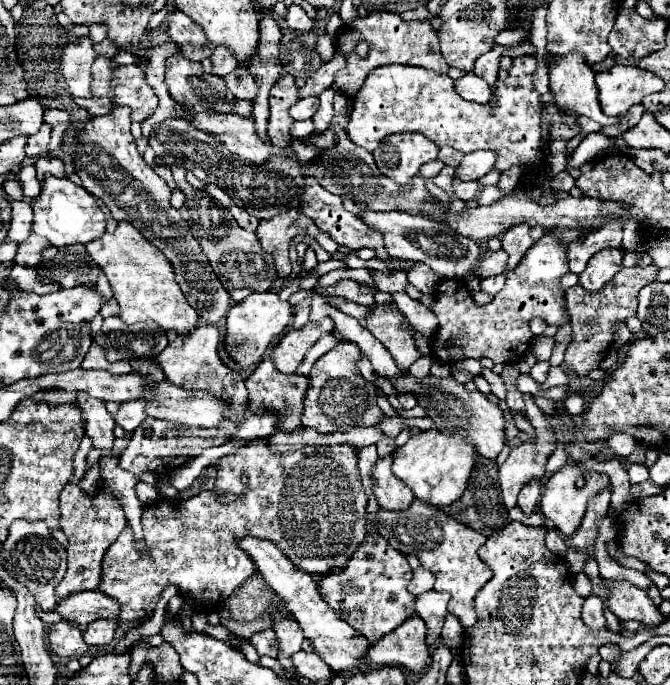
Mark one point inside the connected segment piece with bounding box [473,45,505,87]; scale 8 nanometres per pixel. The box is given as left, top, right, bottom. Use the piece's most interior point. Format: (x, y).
(487, 67)

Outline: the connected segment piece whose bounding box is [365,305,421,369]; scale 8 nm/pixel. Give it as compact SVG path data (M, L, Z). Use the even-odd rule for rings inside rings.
M381 305L367 317L365 325L375 335L375 339L379 339L387 347L395 363L401 369L409 369L421 357L421 353L415 345L413 333L405 331L401 327L401 321L403 313L397 307Z

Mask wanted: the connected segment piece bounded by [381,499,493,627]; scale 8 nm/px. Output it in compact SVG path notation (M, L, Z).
M415 499L413 507L409 507L409 511L403 511L401 515L397 515L397 511L391 513L383 509L381 521L385 521L383 537L389 541L389 545L401 553L415 555L421 561L421 565L437 577L435 591L449 591L449 613L459 617L463 627L471 627L471 623L477 621L473 597L493 575L477 557L477 549L485 543L485 535L455 521L451 515L421 499Z

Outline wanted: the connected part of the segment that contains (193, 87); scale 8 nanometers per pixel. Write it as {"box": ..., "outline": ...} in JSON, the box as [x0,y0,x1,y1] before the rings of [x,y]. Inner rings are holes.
{"box":[165,53,237,113],"outline":[[[181,53],[171,55],[165,63],[165,81],[169,85],[171,97],[177,103],[189,109],[201,105],[215,113],[231,113],[235,109],[237,97],[227,89],[223,79],[203,73],[201,63],[187,61],[181,57]]]}

